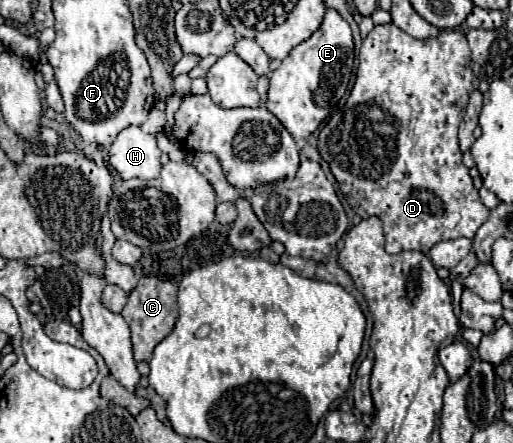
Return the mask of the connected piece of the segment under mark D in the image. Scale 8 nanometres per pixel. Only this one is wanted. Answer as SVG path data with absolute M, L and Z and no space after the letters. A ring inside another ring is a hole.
M385 24L385 26L375 26L369 36L363 40L363 46L359 50L359 68L357 68L357 80L355 86L351 90L351 96L345 104L345 112L343 112L343 124L341 128L331 128L329 124L329 132L327 132L327 124L321 128L319 134L319 154L321 158L329 164L335 180L339 182L339 188L345 196L345 200L349 202L349 206L361 216L361 218L369 218L369 216L379 216L383 220L383 228L385 228L385 250L389 254L397 254L401 250L419 250L423 254L427 254L437 242L443 240L455 240L455 238L473 238L479 230L479 226L489 218L489 208L483 206L483 202L479 200L479 194L473 186L473 180L469 176L469 170L463 166L461 162L461 150L459 150L459 140L457 140L457 130L459 124L465 116L465 108L469 102L471 92L475 92L479 86L479 80L475 78L475 74L471 72L471 50L467 46L467 38L461 30L441 30L437 38L427 38L427 40L417 40L411 38L409 34L405 34L403 30L399 30L395 24ZM403 108L409 108L409 116L403 118L401 112L405 112Z

